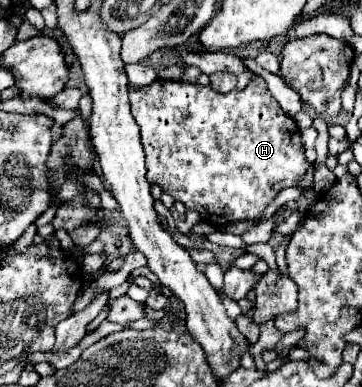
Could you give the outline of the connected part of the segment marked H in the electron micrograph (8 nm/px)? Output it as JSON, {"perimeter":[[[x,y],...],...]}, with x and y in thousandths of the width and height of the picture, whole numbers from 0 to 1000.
{"perimeter":[[[721,199],[693,209],[671,235],[644,230],[622,245],[550,214],[450,204],[428,204],[401,225],[367,225],[356,214],[356,230],[367,302],[390,328],[390,370],[406,401],[406,463],[439,473],[456,499],[511,525],[517,540],[544,545],[566,576],[610,587],[721,561],[765,499],[787,483],[826,478],[859,432],[843,411],[831,344],[815,313],[749,251]]]}

